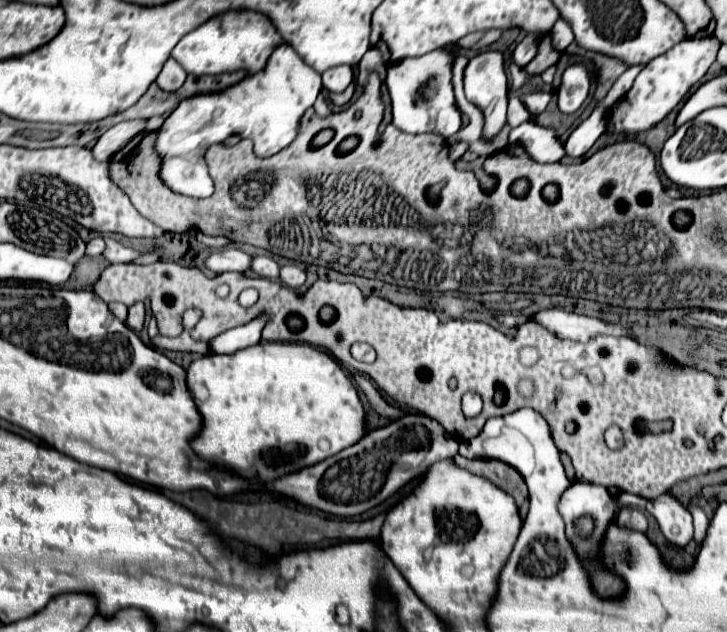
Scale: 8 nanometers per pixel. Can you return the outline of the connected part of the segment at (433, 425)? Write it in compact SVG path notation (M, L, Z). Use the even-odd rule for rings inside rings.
M411 412L389 422L383 428L371 430L359 442L341 450L339 454L295 474L283 476L281 480L275 480L275 484L269 488L327 514L357 516L385 502L413 478L425 474L431 464L455 458L457 450L459 442L451 438L437 420Z

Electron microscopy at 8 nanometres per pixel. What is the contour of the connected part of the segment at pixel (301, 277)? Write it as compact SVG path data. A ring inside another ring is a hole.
M283 266L281 268L281 282L285 286L301 288L305 284L305 280L307 280L307 276L305 276L305 272L301 268L297 268L297 266Z

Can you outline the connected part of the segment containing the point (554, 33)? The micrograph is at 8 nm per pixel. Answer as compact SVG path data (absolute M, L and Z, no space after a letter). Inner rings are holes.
M559 18L559 20L555 22L555 26L551 29L550 34L553 38L553 46L555 46L557 50L564 50L569 44L575 42L573 28L571 28L571 24L569 24L567 20L563 20L563 18Z

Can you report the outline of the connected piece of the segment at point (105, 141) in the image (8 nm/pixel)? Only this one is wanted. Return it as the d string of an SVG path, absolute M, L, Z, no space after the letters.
M139 118L139 120L125 120L125 122L119 122L115 124L113 128L109 128L95 144L93 148L93 156L97 160L111 160L119 150L123 150L133 136L141 134L147 126L147 120L145 118Z

